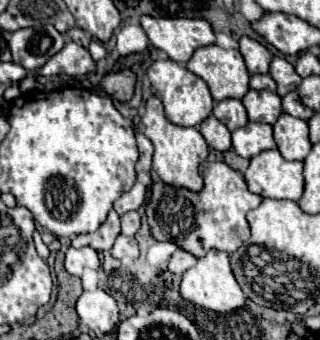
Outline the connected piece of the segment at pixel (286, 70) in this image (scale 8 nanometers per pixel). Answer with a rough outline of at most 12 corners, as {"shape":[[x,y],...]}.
{"shape":[[285,57],[271,61],[269,75],[277,81],[277,95],[301,85],[301,77]]}

